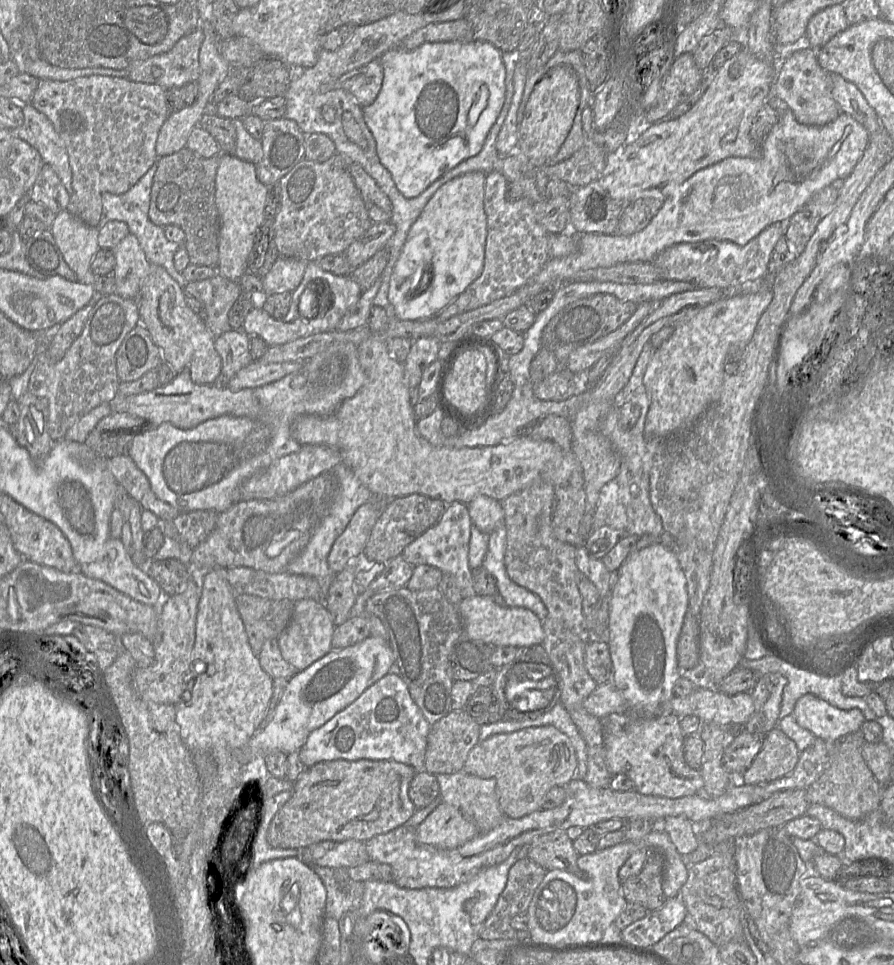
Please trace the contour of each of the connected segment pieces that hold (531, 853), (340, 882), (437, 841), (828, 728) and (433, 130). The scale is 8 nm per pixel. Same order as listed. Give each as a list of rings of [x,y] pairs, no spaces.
[[[564,830],[540,835],[529,844],[528,858],[546,871],[560,869],[584,877],[577,865],[578,857],[573,841]]]
[[[310,865],[320,877],[326,890],[325,917],[339,920],[345,913],[359,907],[364,891],[364,881],[354,881],[347,874],[346,869],[335,869],[318,865]]]
[[[441,802],[416,828],[417,841],[440,849],[454,849],[478,835],[478,828],[450,804]]]
[[[810,693],[797,700],[793,716],[800,727],[827,742],[838,742],[859,731],[866,721],[858,708],[839,709]]]
[[[473,40],[470,42],[428,42],[412,51],[395,47],[380,56],[379,60],[384,72],[382,87],[374,102],[368,106],[362,107],[362,109],[365,121],[375,138],[376,151],[380,162],[390,172],[397,189],[404,197],[417,197],[443,174],[480,152],[505,100],[506,68],[501,57],[501,52],[502,51],[489,42]]]

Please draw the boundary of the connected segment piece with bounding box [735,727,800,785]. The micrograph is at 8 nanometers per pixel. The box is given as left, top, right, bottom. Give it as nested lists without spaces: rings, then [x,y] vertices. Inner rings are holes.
[[[775,727],[765,735],[761,750],[751,766],[735,781],[751,785],[777,780],[793,771],[799,754],[794,741]]]

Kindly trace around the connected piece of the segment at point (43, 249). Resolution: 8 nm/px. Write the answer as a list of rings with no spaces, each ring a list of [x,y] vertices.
[[[50,229],[26,241],[25,257],[32,277],[47,279],[58,275],[71,282],[78,281],[76,273],[65,262]]]

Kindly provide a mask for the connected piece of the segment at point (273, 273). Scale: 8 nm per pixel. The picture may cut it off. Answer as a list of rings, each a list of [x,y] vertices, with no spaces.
[[[280,256],[270,272],[263,277],[265,295],[277,292],[292,292],[301,283],[306,261]]]

